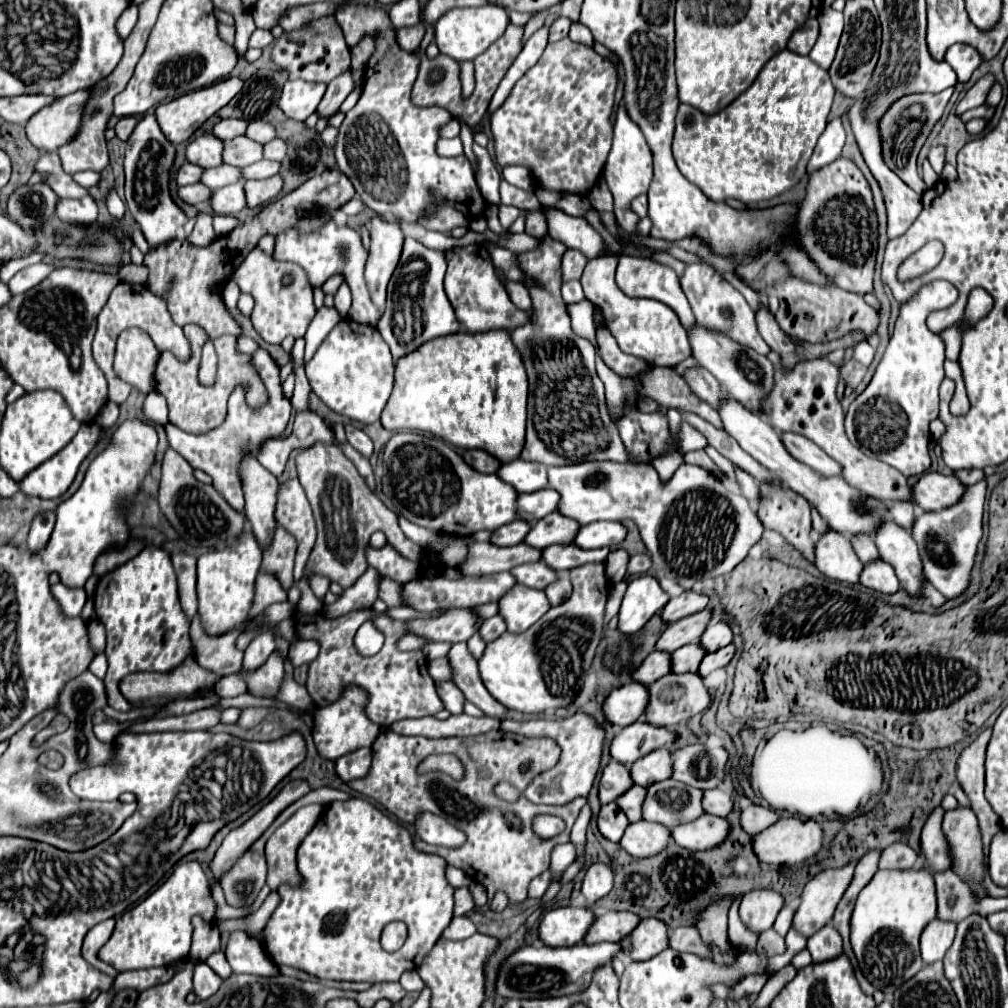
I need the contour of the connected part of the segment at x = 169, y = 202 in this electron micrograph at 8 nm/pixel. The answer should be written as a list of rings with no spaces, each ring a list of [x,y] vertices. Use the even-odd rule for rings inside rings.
[[[153,113],[143,115],[135,131],[131,133],[125,149],[125,203],[151,247],[175,239],[177,229],[183,227],[187,221],[187,215],[181,211],[181,207],[175,205],[169,191],[173,163],[175,145],[163,135]]]

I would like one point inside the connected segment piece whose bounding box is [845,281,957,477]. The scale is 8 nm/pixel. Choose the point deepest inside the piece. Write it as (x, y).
(895, 410)

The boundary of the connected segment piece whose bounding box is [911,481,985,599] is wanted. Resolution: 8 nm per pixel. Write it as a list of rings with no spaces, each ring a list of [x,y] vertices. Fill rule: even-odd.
[[[979,481],[967,489],[967,495],[963,495],[963,499],[955,503],[955,507],[921,513],[915,517],[915,523],[911,527],[911,537],[915,539],[923,561],[925,579],[947,599],[957,597],[961,591],[965,591],[969,583],[977,543],[983,535],[981,527],[983,503],[985,503],[985,481]]]

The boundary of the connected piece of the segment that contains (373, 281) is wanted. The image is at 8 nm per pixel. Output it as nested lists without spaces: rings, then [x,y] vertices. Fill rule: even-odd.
[[[373,217],[369,221],[371,247],[365,265],[365,281],[375,307],[379,313],[385,311],[385,289],[387,283],[399,263],[403,231],[397,221],[385,221],[381,217]]]

